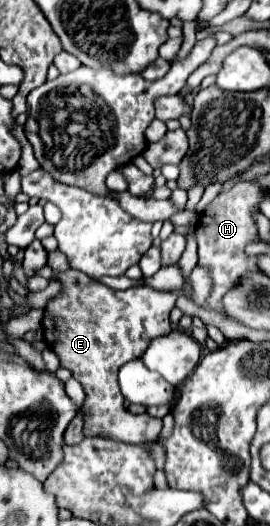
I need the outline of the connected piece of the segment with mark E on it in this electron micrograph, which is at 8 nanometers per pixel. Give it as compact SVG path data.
M74 269L54 271L52 279L60 281L62 289L44 309L44 341L50 343L52 351L60 359L60 365L66 367L72 377L84 387L86 437L102 435L134 445L156 441L162 431L162 419L150 417L148 413L128 413L122 393L118 391L116 375L124 363L138 359L154 337L168 335L172 331L170 311L176 305L178 291L156 291L152 287L132 287L126 291L116 291Z

